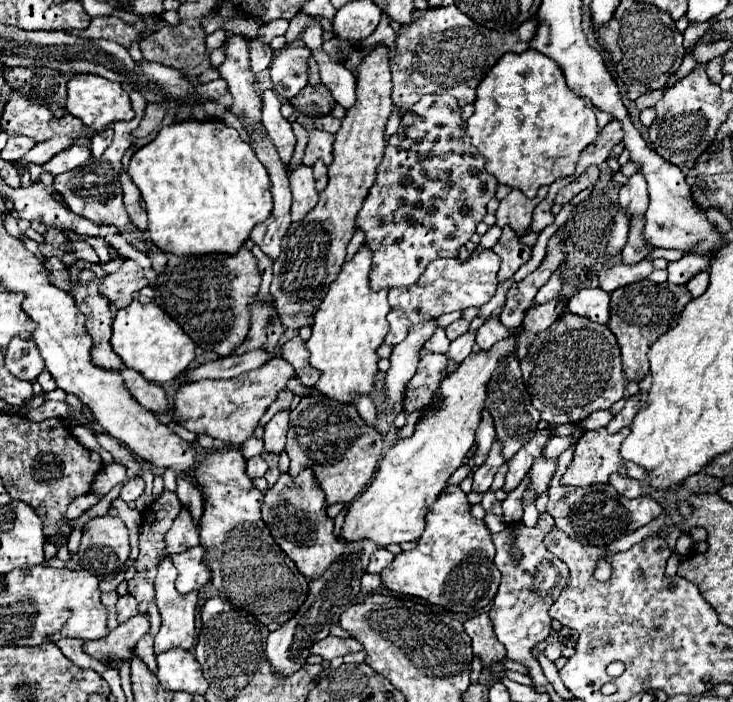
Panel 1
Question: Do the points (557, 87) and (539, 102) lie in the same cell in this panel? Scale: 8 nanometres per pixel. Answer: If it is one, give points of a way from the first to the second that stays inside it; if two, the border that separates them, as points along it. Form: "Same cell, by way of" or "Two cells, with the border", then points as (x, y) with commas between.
Same cell, by way of (538, 100)

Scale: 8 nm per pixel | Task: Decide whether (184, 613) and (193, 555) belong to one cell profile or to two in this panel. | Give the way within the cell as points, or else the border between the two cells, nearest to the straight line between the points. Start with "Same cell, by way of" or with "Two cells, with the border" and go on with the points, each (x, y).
Two cells, with the border (171, 557), (171, 562), (178, 570), (178, 576), (174, 583), (177, 592), (182, 595), (190, 594), (192, 591), (200, 592)

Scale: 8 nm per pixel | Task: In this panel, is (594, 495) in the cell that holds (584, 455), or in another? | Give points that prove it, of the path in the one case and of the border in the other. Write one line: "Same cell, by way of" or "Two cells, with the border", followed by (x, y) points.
Two cells, with the border (573, 449), (572, 460), (568, 463), (566, 472), (562, 475), (561, 484), (574, 486), (575, 488), (588, 488), (589, 486), (608, 483)

